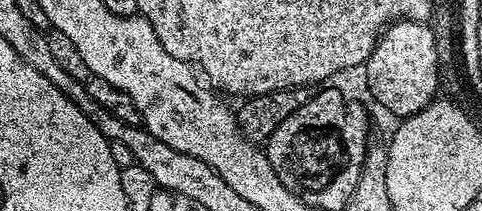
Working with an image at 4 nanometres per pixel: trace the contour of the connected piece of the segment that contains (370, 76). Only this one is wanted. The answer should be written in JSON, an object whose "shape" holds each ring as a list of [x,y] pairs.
{"shape":[[[403,19],[391,26],[380,36],[379,43],[371,50],[371,56],[365,64],[367,71],[367,87],[371,95],[391,115],[406,117],[421,113],[440,94],[439,65],[437,49],[434,47],[434,33],[427,23],[418,23]]]}

